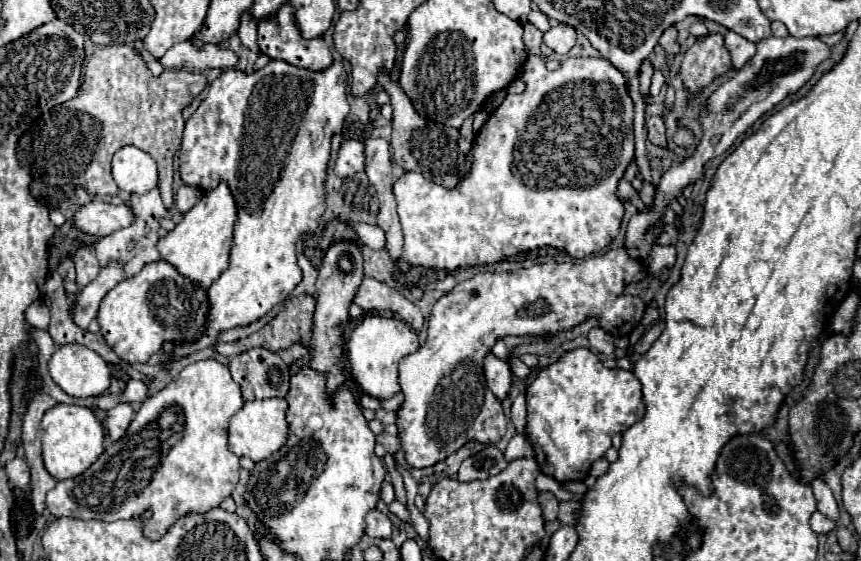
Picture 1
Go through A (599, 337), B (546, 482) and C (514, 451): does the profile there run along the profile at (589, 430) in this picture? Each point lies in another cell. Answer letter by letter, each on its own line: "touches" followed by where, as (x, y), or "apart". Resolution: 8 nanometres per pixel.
A: touches (595, 352)
B: touches (551, 475)
C: touches (531, 444)

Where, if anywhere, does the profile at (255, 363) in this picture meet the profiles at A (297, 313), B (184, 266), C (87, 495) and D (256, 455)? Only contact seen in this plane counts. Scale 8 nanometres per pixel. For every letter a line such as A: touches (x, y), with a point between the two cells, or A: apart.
A: touches (254, 347)
B: apart
C: touches (235, 382)
D: touches (264, 398)

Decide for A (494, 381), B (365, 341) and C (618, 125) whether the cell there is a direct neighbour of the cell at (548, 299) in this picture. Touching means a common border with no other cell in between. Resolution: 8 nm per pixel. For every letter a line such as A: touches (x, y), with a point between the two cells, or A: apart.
A: touches (486, 380)
B: touches (399, 363)
C: touches (588, 256)

